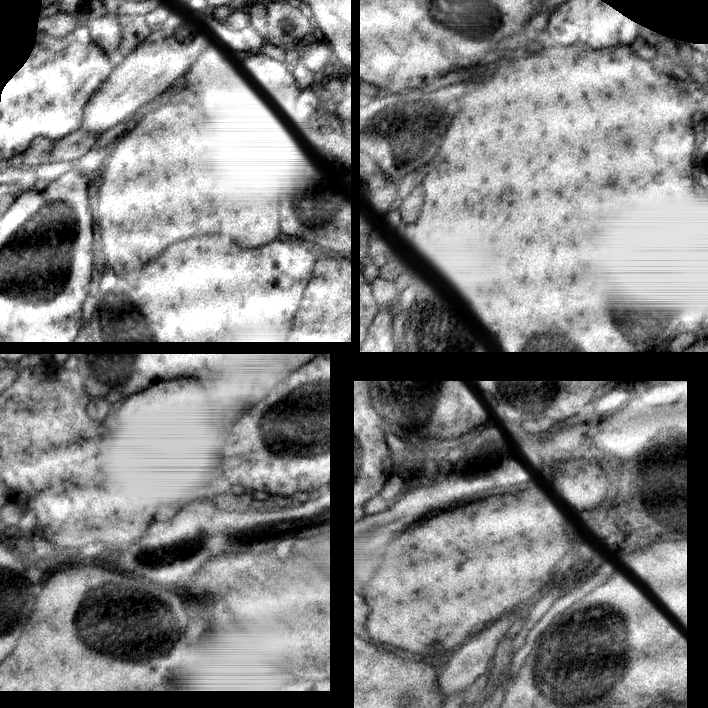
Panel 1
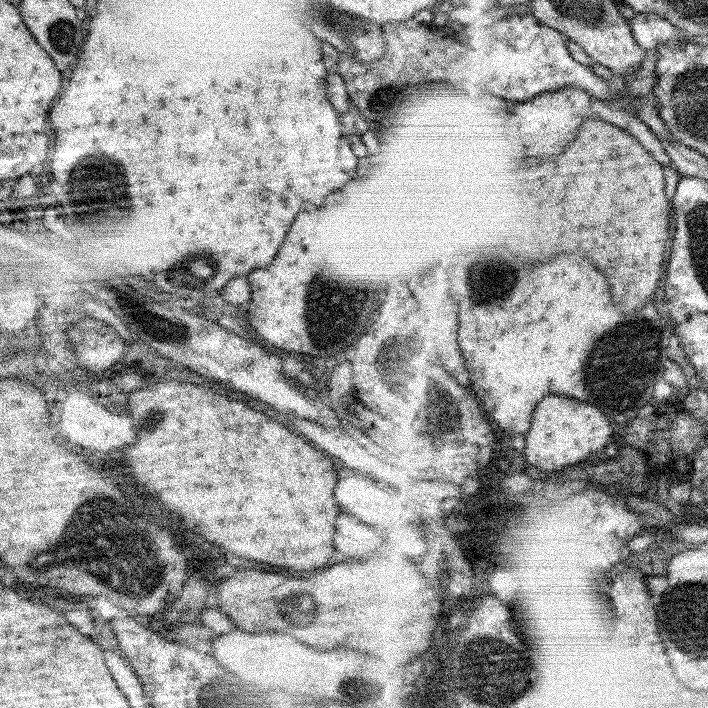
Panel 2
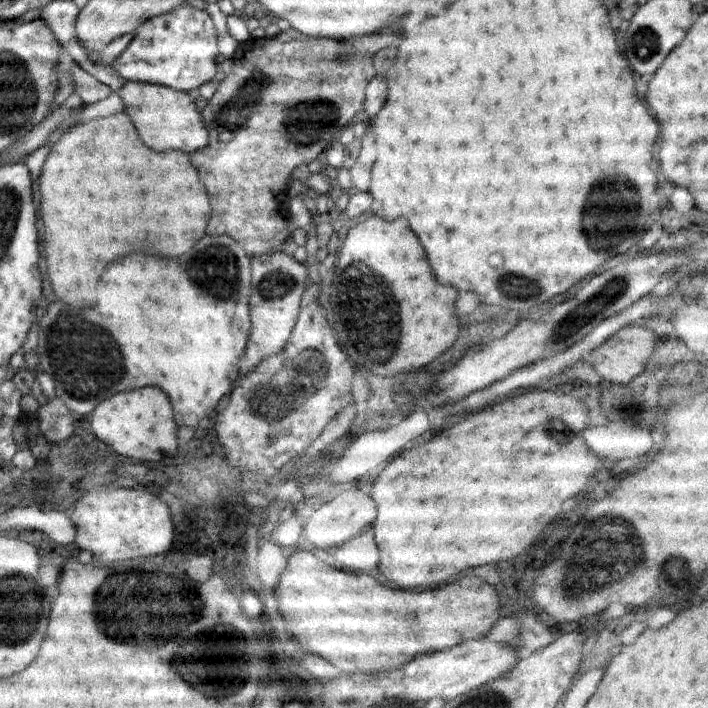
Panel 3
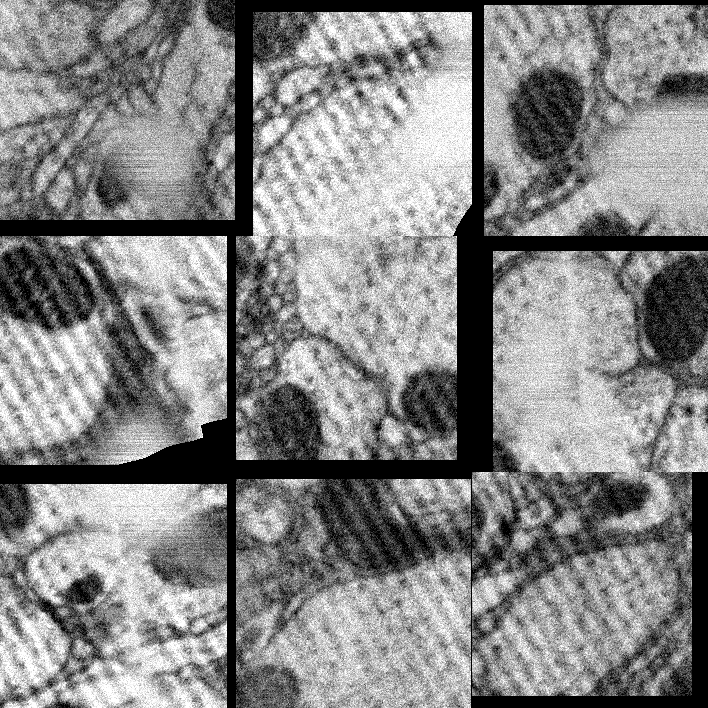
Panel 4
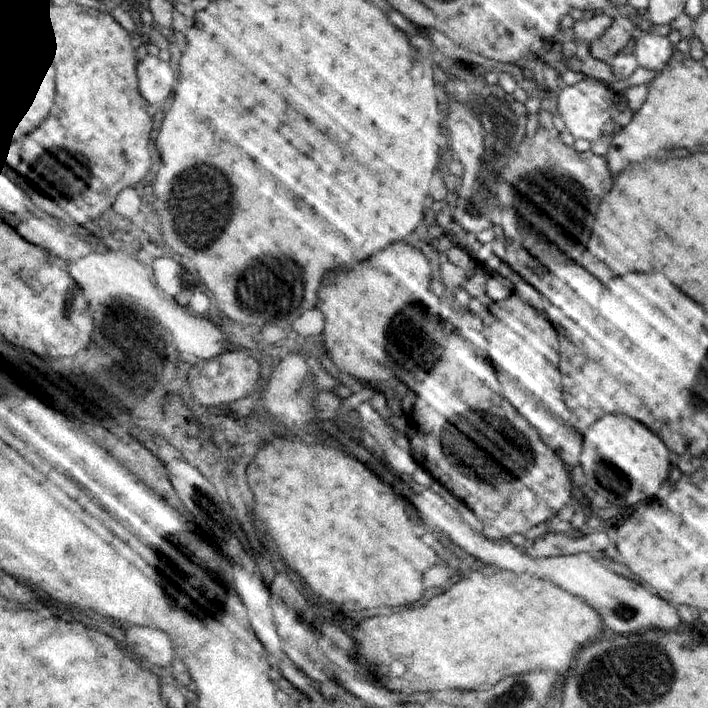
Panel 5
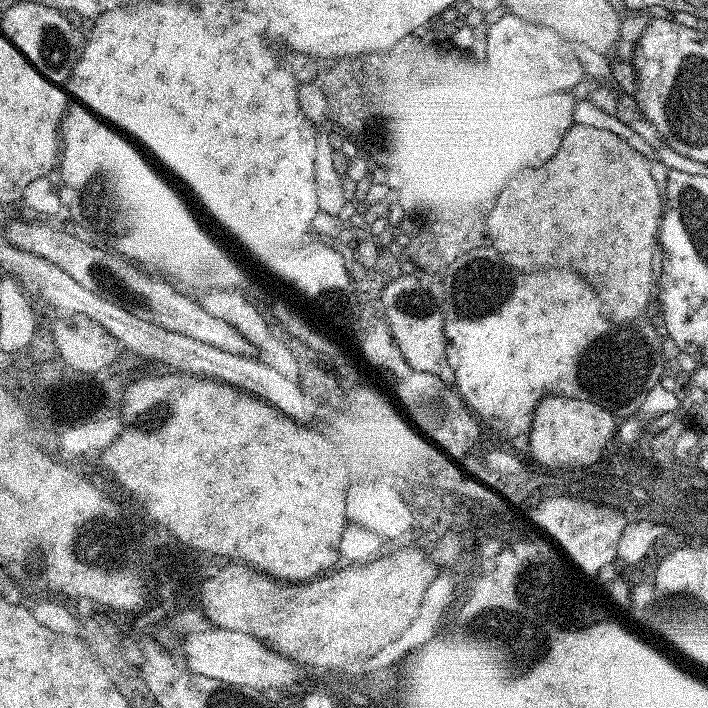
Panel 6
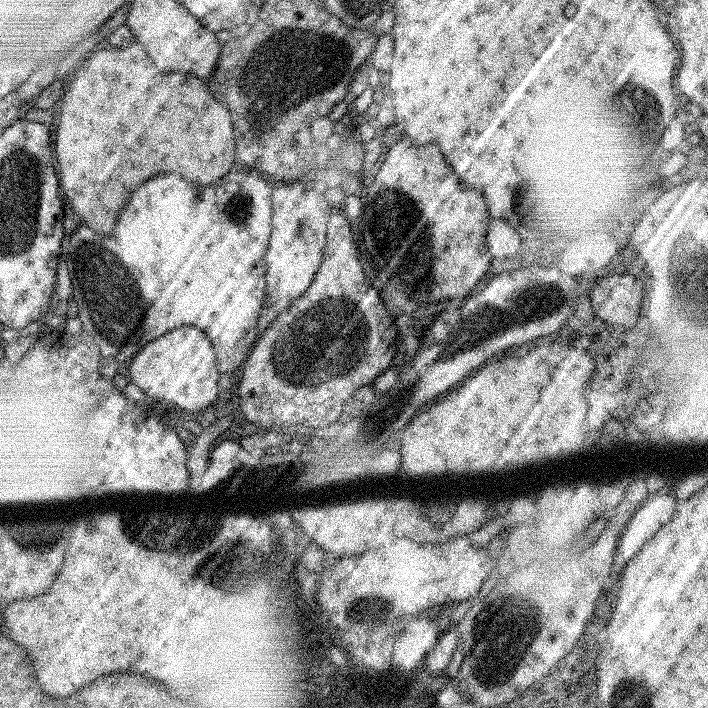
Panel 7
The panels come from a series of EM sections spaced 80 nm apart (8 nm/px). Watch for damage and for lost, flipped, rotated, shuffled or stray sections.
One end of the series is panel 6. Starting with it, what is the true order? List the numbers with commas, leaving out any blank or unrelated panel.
6, 3, 2, 7, 1, 4, 5

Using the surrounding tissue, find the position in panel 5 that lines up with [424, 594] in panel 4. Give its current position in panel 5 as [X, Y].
[40, 435]

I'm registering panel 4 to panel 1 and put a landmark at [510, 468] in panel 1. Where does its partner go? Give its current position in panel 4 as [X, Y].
[629, 517]

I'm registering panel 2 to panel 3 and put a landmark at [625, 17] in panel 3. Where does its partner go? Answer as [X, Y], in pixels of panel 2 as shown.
[83, 6]

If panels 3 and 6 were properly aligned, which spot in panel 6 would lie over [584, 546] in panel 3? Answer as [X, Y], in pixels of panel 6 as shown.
[128, 540]

